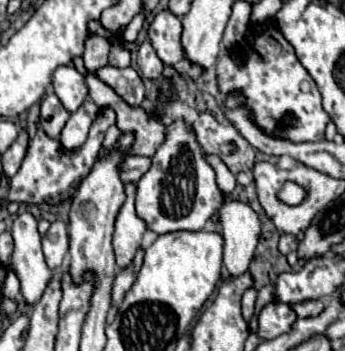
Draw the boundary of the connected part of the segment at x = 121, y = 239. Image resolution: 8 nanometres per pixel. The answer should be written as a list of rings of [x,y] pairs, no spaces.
[[[126,182],[124,192],[126,200],[116,216],[116,230],[114,230],[114,254],[116,264],[120,268],[126,268],[132,262],[146,232],[146,222],[142,222],[142,218],[138,218],[134,210],[134,196],[136,196],[134,182]]]

